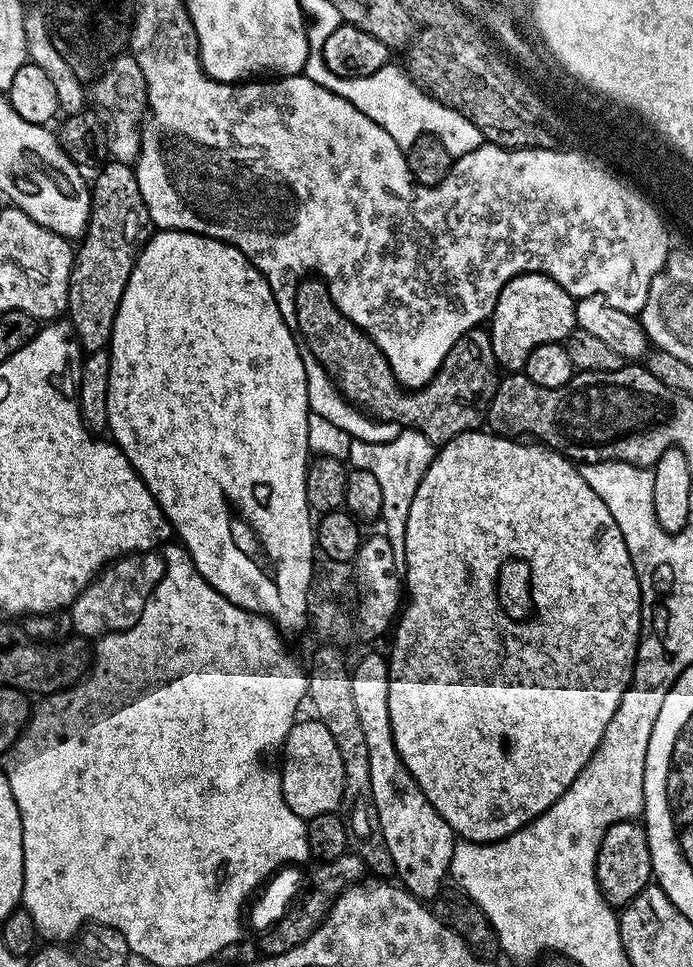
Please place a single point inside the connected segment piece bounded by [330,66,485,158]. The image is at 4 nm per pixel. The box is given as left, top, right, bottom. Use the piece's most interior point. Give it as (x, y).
(390, 98)

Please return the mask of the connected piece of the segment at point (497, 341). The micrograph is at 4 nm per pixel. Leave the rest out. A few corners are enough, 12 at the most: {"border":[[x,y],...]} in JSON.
{"border":[[554,278],[504,283],[490,317],[505,373],[568,339],[576,300]]}

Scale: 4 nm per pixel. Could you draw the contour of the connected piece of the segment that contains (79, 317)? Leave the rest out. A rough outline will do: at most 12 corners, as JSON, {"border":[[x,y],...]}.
{"border":[[108,162],[90,188],[67,319],[85,353],[114,318],[154,225],[138,178]]}

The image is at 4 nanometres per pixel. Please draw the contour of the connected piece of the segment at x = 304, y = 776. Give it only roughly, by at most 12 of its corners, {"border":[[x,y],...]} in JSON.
{"border":[[319,718],[282,742],[278,787],[306,822],[335,813],[344,763]]}

